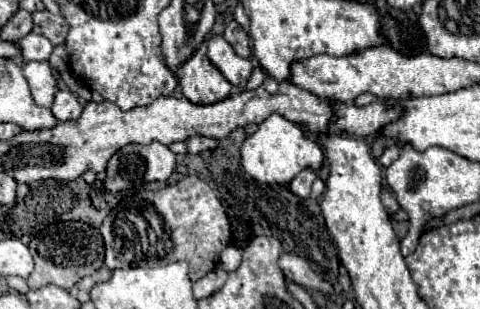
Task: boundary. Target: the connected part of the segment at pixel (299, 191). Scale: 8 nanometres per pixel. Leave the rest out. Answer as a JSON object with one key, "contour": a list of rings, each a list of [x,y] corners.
{"contour":[[[304,169],[300,175],[296,175],[292,181],[290,181],[290,191],[302,199],[308,199],[310,197],[310,187],[316,179],[316,173],[312,169]]]}

